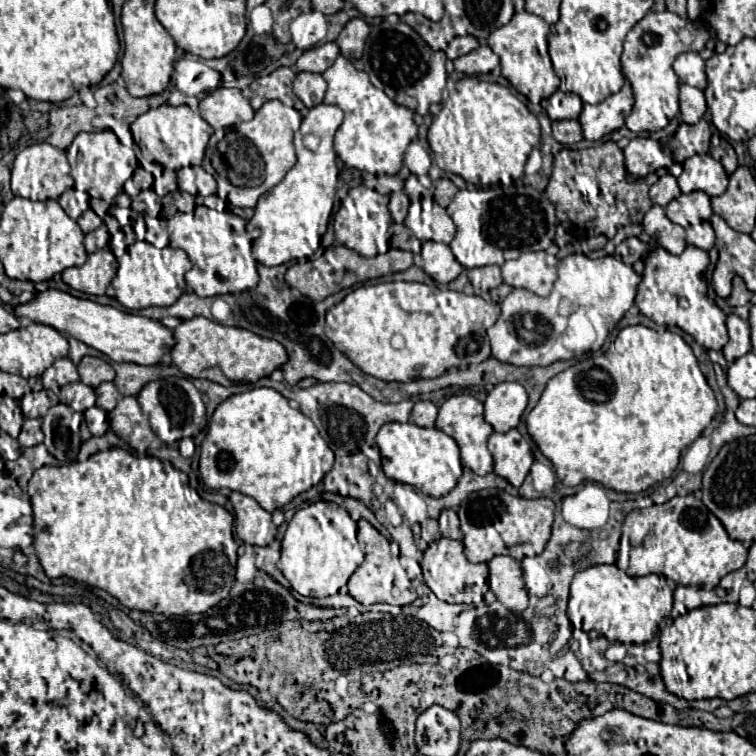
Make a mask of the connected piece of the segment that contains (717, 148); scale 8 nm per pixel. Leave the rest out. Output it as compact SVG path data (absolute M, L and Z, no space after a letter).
M713 135L711 138L712 156L724 166L724 170L728 174L732 174L738 168L738 160L736 160L736 152L732 148L730 142L724 140L724 136Z

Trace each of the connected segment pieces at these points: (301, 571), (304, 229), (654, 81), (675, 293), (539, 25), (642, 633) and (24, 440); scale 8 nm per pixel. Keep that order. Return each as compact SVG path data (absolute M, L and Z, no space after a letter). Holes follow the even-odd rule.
M314 502L302 508L288 522L282 538L282 556L278 570L286 576L292 588L302 596L322 598L336 594L362 564L364 552L356 540L356 522L350 514L334 502Z
M320 104L314 106L302 120L300 130L294 136L294 146L296 146L296 156L298 162L296 166L284 176L284 180L268 194L262 194L258 204L256 204L256 212L252 216L252 220L248 222L248 228L258 228L260 236L254 240L252 244L252 256L256 262L264 264L264 266L280 266L284 262L290 260L300 260L300 258L310 258L318 248L320 248L320 240L325 234L330 216L332 216L334 208L334 194L336 194L336 182L338 182L338 166L336 166L336 152L332 148L332 140L334 134L340 126L344 118L344 112L338 106L328 106L328 104ZM314 136L316 138L316 146L308 148L306 146L306 138Z
M648 12L626 36L624 40L624 54L622 54L622 74L632 86L634 92L634 108L632 114L626 118L626 126L640 134L640 132L656 132L668 126L668 122L678 114L678 76L672 68L676 56L688 52L688 46L680 42L678 32L686 28L694 32L694 38L702 38L702 48L708 40L716 38L712 26L694 24L688 18L680 18L674 12Z
M688 246L680 256L674 256L664 248L656 248L648 256L646 268L642 272L636 308L656 324L680 326L708 350L722 350L728 342L726 314L716 306L712 298L708 298L708 286L704 276L708 262L708 254L696 246Z
M516 12L508 26L494 30L488 38L488 46L500 56L502 76L532 104L540 104L544 98L550 98L559 88L560 80L554 74L550 56L548 56L548 32L550 26L544 18L530 12Z
M616 564L590 566L574 574L570 584L568 614L572 624L582 624L584 632L596 630L610 642L622 644L646 644L656 638L662 618L672 610L672 588L664 576L648 574L632 578L624 574Z
M30 418L24 422L22 432L20 432L20 436L18 436L18 442L20 442L24 448L36 446L36 444L40 444L40 442L44 440L44 434L42 434L42 430L40 430L40 424L42 424L42 420L30 420Z

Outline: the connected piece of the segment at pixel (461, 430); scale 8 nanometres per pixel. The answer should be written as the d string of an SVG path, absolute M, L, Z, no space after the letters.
M460 394L460 396L448 398L440 406L440 412L436 418L436 428L456 440L456 444L460 446L460 458L462 458L464 466L468 466L470 470L474 470L480 476L492 472L494 458L492 458L490 450L486 448L486 442L488 442L488 436L494 432L494 428L484 420L484 404L478 398L474 398L470 394Z

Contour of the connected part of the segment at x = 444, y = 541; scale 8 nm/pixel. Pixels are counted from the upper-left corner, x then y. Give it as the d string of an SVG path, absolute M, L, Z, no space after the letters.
M442 536L436 542L432 542L426 548L420 566L422 566L424 580L426 580L428 588L444 602L450 602L450 604L480 604L482 596L490 590L490 586L488 586L488 566L470 562L464 556L462 542L458 542L458 540L450 540L450 538Z

